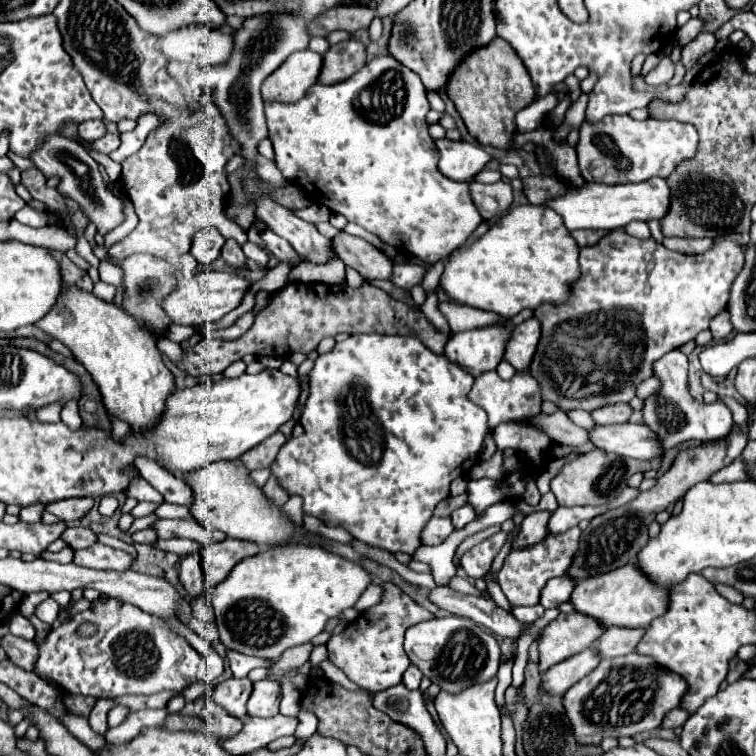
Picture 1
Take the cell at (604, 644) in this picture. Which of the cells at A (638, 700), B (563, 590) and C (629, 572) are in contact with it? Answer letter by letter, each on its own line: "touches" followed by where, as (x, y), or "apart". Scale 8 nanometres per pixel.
A: touches (617, 656)
B: apart
C: touches (626, 627)

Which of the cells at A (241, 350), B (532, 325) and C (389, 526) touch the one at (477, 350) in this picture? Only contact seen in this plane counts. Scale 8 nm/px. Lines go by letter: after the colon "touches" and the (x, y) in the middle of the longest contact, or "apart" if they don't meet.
A: touches (446, 343)
B: touches (508, 341)
C: touches (459, 365)

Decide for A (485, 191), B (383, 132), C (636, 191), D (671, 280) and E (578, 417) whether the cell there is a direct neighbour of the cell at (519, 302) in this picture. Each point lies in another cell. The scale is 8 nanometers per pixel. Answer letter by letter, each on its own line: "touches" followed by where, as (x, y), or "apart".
A: touches (505, 212)
B: touches (453, 250)
C: touches (560, 216)
D: touches (569, 285)
E: apart

